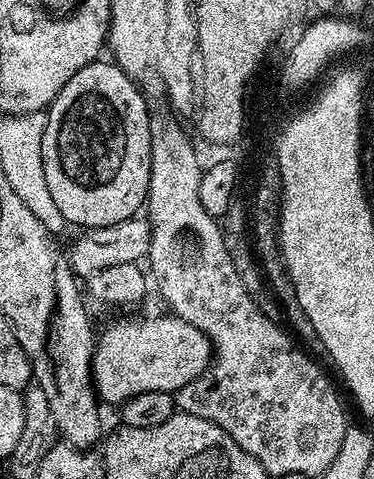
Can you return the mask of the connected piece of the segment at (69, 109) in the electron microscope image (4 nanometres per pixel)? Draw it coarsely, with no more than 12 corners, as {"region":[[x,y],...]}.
{"region":[[96,60],[61,88],[41,140],[72,227],[144,209],[151,111]]}

